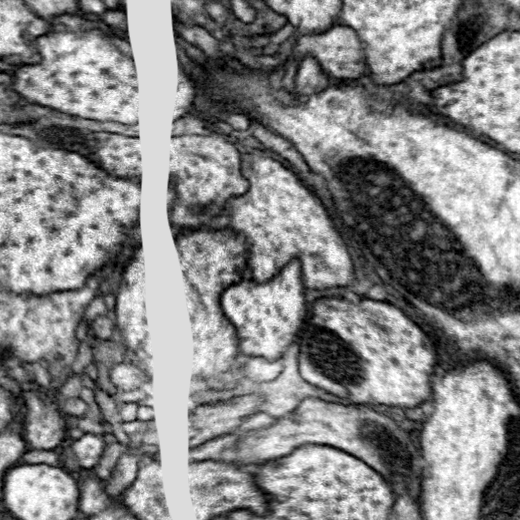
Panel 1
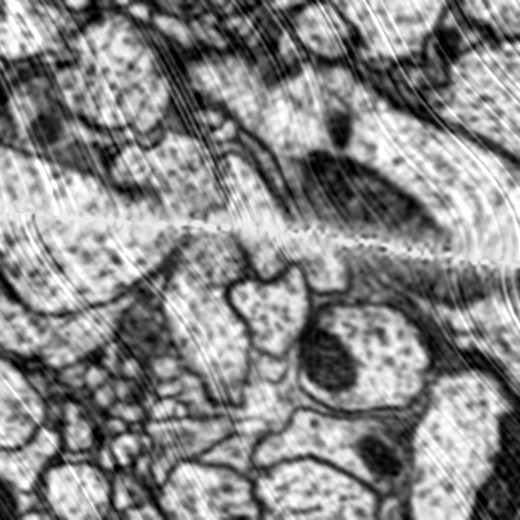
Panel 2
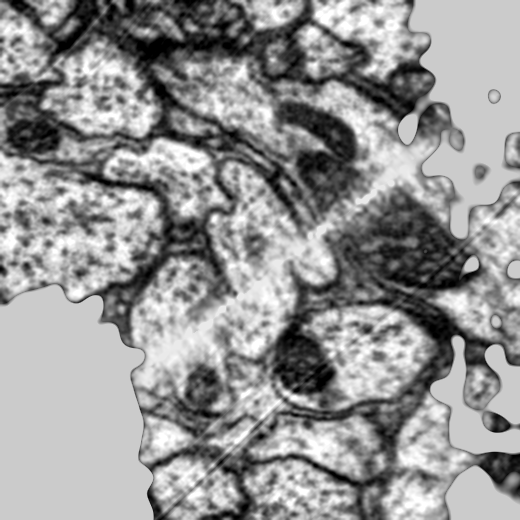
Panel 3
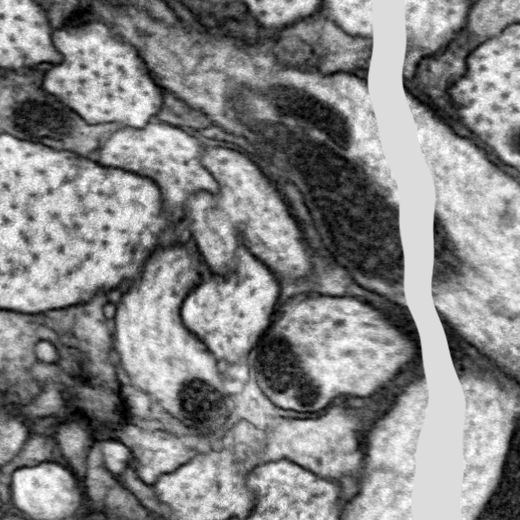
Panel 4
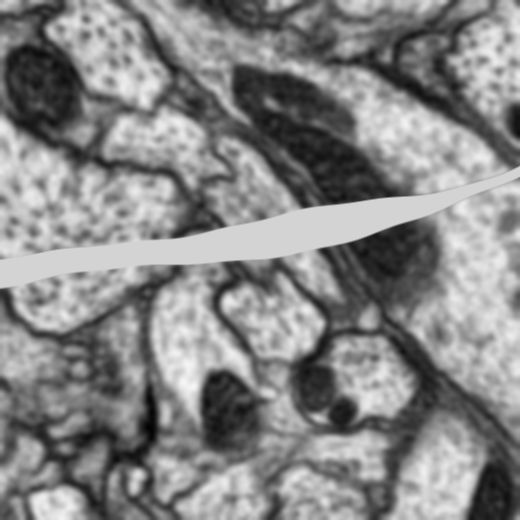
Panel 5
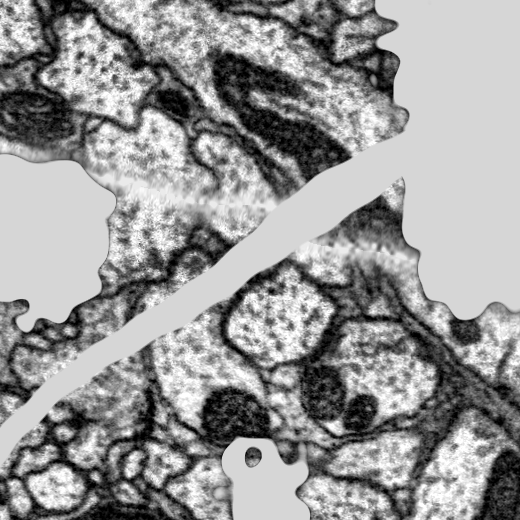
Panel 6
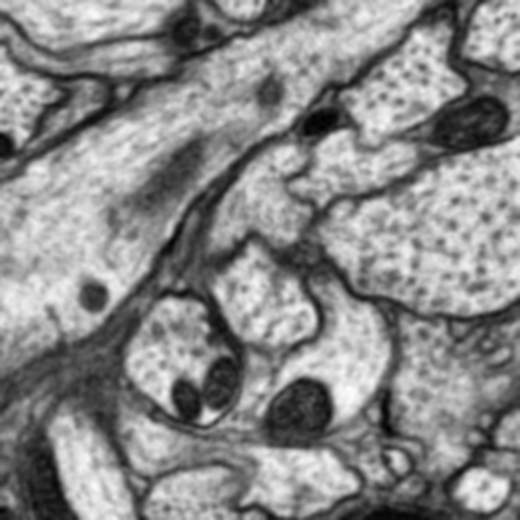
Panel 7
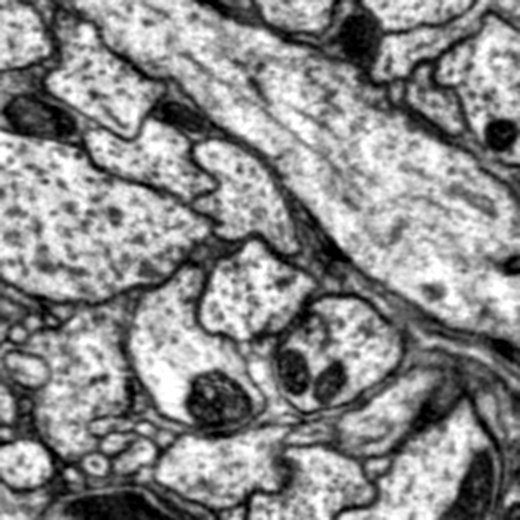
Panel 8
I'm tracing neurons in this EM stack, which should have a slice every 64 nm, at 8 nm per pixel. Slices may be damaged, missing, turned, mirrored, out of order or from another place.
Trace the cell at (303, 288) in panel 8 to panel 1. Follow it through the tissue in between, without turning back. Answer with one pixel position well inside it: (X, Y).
(268, 320)

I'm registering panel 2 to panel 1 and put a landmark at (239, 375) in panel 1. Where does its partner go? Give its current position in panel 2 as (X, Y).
(248, 371)

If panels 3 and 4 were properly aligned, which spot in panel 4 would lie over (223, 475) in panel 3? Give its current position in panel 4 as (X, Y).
(229, 480)

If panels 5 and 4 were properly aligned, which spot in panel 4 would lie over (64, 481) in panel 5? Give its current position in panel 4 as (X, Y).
(45, 460)

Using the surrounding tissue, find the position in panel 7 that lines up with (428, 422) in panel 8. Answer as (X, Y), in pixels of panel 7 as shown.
(95, 430)

